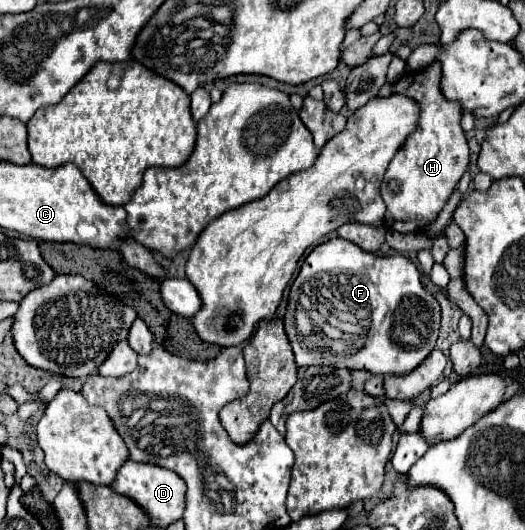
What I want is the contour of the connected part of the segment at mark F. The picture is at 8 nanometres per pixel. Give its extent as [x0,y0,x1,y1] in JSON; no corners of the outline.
[284,238,440,374]

